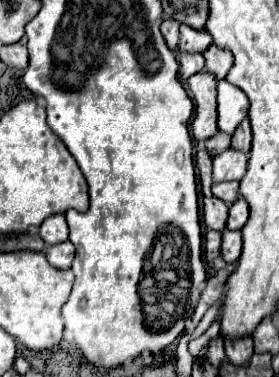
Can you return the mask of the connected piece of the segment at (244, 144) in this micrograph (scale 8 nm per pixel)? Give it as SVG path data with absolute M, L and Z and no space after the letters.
M242 120L240 126L236 128L236 132L232 134L232 148L240 150L240 152L250 152L250 142L252 142L252 130L250 130L250 122Z

